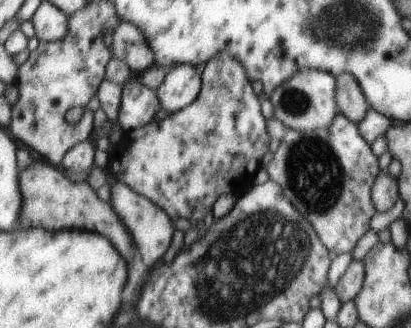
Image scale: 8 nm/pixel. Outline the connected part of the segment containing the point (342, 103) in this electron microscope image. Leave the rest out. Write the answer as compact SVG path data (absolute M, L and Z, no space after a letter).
M349 73L342 74L336 81L339 113L358 127L370 109L367 99L364 97L359 83L353 75Z

